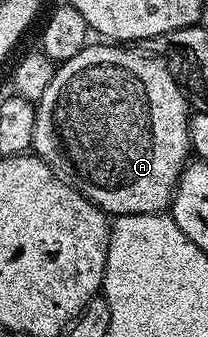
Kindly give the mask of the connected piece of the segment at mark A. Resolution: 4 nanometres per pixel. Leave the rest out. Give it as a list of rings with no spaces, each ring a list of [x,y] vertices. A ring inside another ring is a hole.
[[[98,43],[102,45],[87,44],[85,49],[80,50],[72,59],[61,62],[54,70],[52,83],[48,83],[48,91],[36,103],[36,127],[32,127],[33,156],[50,168],[62,181],[73,185],[75,189],[89,199],[93,205],[98,206],[107,215],[121,215],[123,213],[161,213],[169,210],[170,202],[174,199],[174,189],[178,186],[178,180],[182,174],[182,166],[191,156],[190,147],[190,119],[192,110],[190,102],[186,100],[186,94],[178,80],[170,73],[166,62],[157,57],[147,57],[141,51],[123,47],[118,43]]]

